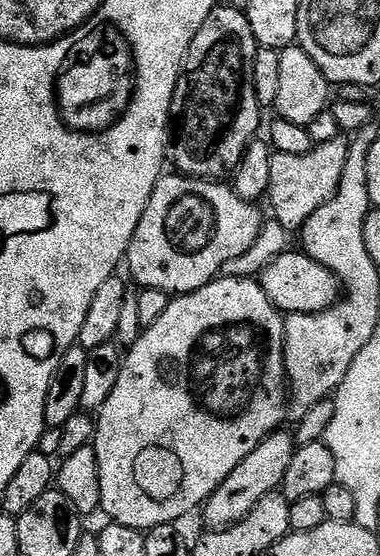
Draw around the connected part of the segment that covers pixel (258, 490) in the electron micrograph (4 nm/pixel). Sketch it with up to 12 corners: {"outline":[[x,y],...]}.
{"outline":[[271,433],[205,501],[204,527],[230,528],[280,489],[298,445]]}

